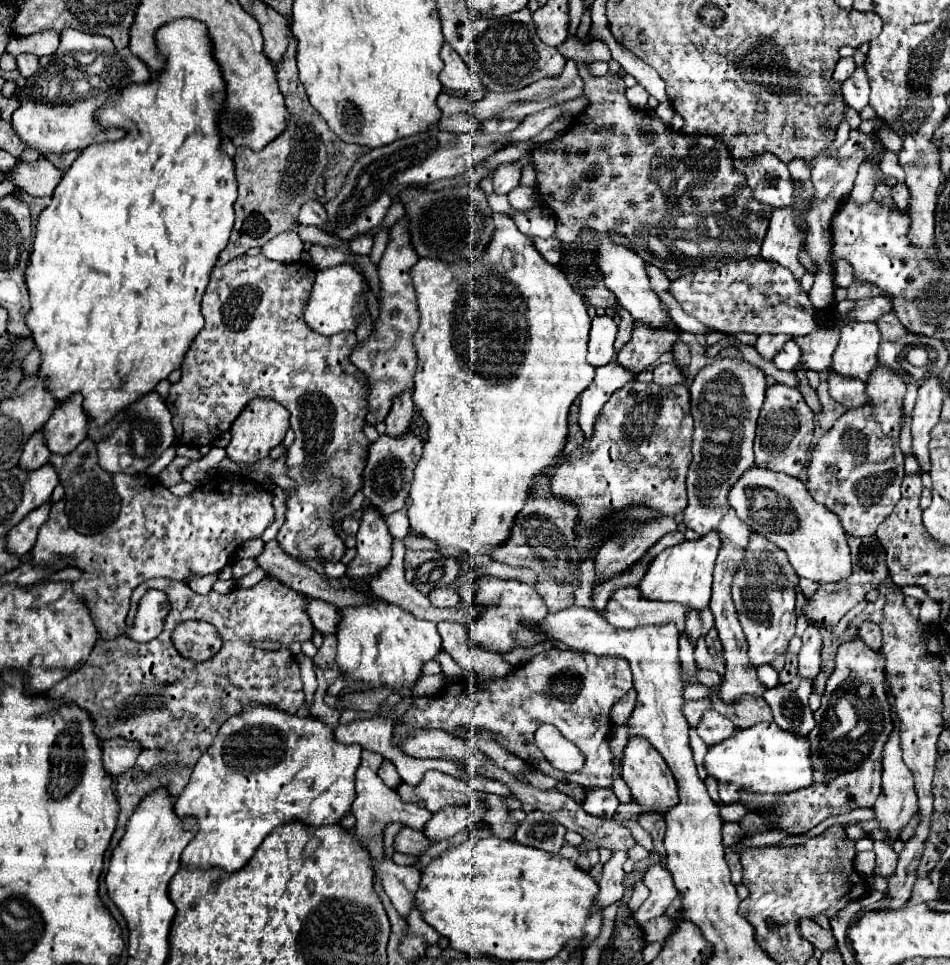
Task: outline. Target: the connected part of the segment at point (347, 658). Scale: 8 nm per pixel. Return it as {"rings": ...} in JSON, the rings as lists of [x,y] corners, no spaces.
{"rings":[[[374,602],[370,606],[358,606],[358,608],[344,608],[342,612],[344,612],[344,620],[338,630],[336,664],[344,680],[364,682],[370,688],[388,686],[392,688],[392,692],[402,694],[402,698],[410,698],[412,688],[422,674],[422,666],[442,650],[442,638],[436,630],[436,624],[428,620],[418,620],[410,612],[402,610],[400,606],[386,604],[386,602]]]}

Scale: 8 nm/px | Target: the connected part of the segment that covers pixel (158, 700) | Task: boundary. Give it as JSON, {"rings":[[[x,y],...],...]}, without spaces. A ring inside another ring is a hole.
{"rings":[[[266,576],[250,590],[234,588],[230,594],[218,594],[210,592],[206,596],[196,594],[188,584],[176,582],[170,578],[150,578],[134,588],[130,598],[130,610],[126,616],[126,624],[134,622],[138,600],[144,596],[148,588],[160,588],[170,596],[172,608],[168,618],[164,620],[164,630],[154,640],[140,644],[134,642],[128,636],[118,636],[114,640],[98,640],[90,658],[84,662],[80,670],[52,686],[52,690],[46,692],[48,700],[56,700],[62,704],[78,704],[82,710],[90,714],[94,720],[94,734],[98,740],[108,738],[126,738],[140,746],[140,756],[132,768],[134,774],[152,774],[160,768],[176,768],[176,766],[194,766],[200,758],[200,754],[212,744],[216,738],[220,726],[242,712],[244,706],[268,706],[282,710],[286,714],[294,714],[298,706],[304,704],[304,692],[302,692],[302,680],[300,680],[300,668],[296,658],[290,652],[292,642],[306,642],[312,640],[314,624],[310,616],[306,614],[306,594],[296,592],[292,588],[286,588],[278,578]],[[184,620],[206,620],[214,624],[224,640],[222,650],[204,664],[194,664],[192,660],[184,660],[178,650],[172,646],[172,630],[176,624]],[[272,641],[280,642],[280,650],[266,651],[255,647],[253,642]]]}

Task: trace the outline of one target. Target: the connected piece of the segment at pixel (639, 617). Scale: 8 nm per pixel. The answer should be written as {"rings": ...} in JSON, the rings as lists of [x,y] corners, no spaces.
{"rings":[[[620,588],[610,598],[610,608],[606,608],[606,620],[616,620],[620,628],[636,628],[636,626],[662,626],[674,622],[684,634],[688,610],[676,602],[648,602],[640,598],[638,588]]]}

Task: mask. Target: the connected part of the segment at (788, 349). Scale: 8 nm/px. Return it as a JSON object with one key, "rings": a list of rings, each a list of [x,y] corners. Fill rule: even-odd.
{"rings":[[[786,342],[786,346],[774,356],[774,364],[780,370],[794,370],[796,362],[800,360],[800,348],[796,342]]]}

